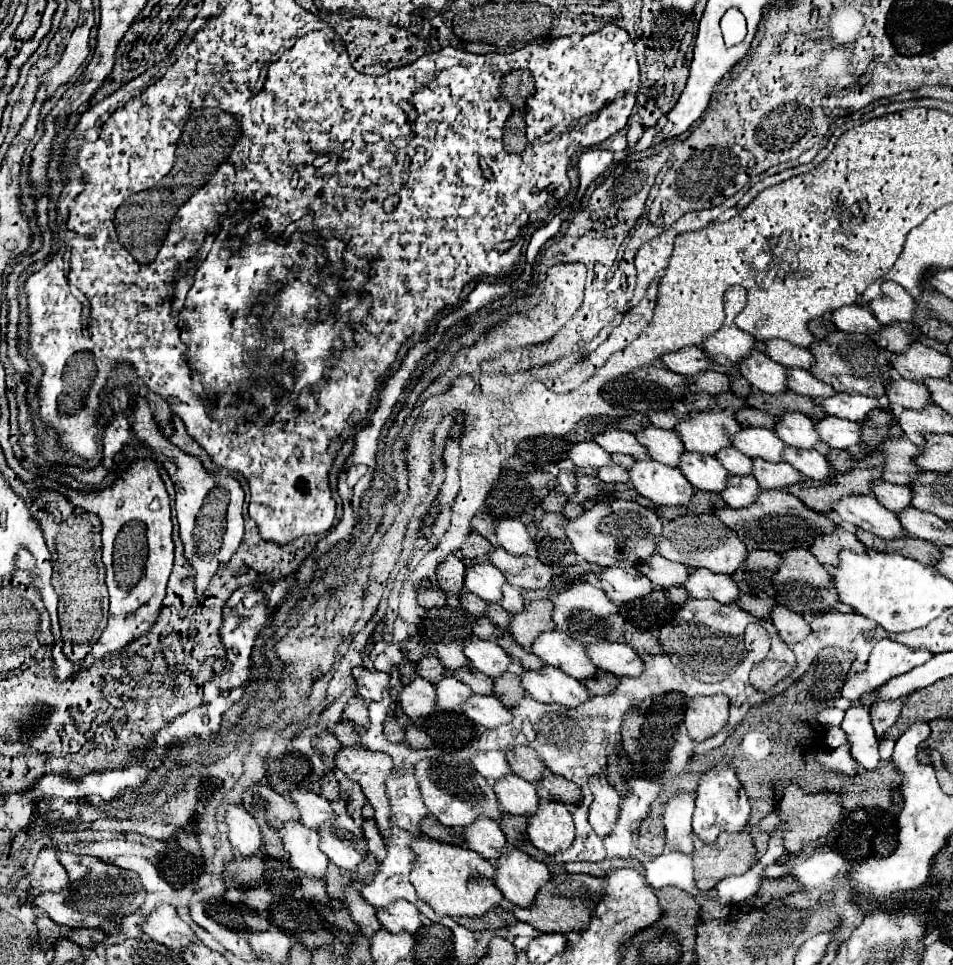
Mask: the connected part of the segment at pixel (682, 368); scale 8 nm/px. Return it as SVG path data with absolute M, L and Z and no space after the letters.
M687 346L687 348L681 348L679 352L669 352L667 356L661 356L661 362L665 368L679 372L683 376L693 376L697 372L713 368L713 362L705 358L699 346Z

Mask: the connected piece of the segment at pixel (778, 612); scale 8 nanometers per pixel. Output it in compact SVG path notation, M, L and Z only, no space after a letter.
M775 606L771 610L769 618L775 624L775 628L777 628L777 632L779 632L779 636L783 638L785 644L795 644L809 634L809 624L799 614L795 614L787 608Z

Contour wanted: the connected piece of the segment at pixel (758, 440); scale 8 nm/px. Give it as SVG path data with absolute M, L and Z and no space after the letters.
M741 428L731 438L731 444L749 458L763 458L769 462L783 460L785 444L767 428Z

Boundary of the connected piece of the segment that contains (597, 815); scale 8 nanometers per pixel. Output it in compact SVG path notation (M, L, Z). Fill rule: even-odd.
M591 776L589 788L593 792L593 804L589 808L589 824L597 834L607 836L613 830L615 820L619 816L619 796L615 788L601 776Z

